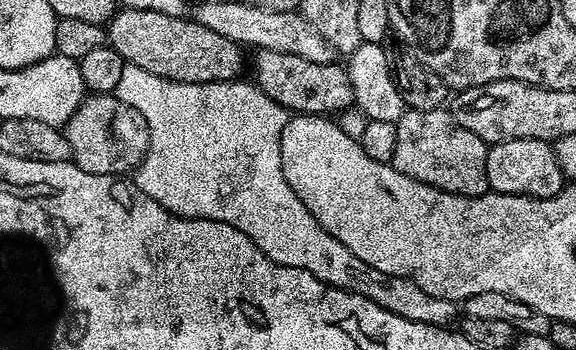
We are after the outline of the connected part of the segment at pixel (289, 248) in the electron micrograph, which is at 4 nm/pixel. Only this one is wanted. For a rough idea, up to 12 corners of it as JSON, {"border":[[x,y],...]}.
{"border":[[124,64],[136,186],[402,319],[457,302],[362,263],[282,171],[289,110],[251,80]]}

